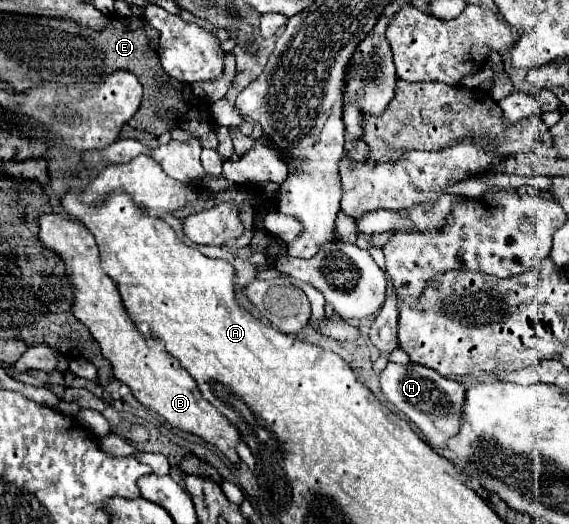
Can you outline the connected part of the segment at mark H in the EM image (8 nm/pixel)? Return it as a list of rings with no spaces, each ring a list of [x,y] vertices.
[[[388,363],[380,375],[380,389],[384,397],[398,409],[402,411],[424,435],[426,439],[436,447],[444,449],[444,443],[454,431],[458,431],[460,423],[460,411],[462,411],[462,399],[464,399],[464,387],[452,379],[446,379],[438,375],[436,371],[422,367],[418,363]]]

